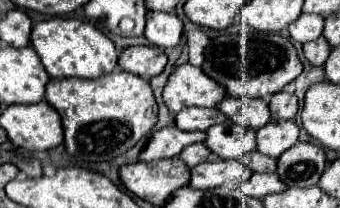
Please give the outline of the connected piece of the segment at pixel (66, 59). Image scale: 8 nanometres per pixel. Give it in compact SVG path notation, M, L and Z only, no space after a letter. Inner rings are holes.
M54 17L48 21L40 21L32 29L30 45L42 59L44 69L50 77L82 77L82 79L96 79L100 75L112 73L118 61L118 53L114 43L92 23L78 21L78 19L62 19Z

